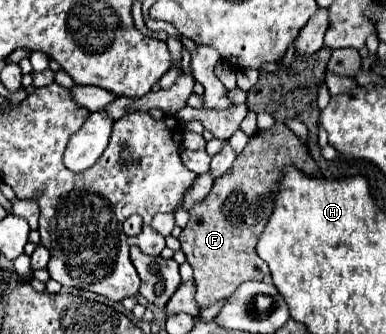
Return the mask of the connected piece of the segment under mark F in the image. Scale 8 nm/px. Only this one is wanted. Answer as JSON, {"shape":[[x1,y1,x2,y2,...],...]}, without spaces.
{"shape":[[276,121,270,131,258,131,250,137,248,145,234,161,234,167,218,177,208,197,190,209,190,221,178,239,194,269,196,301,202,309,230,297,240,283,260,281,268,273,266,263,256,253,256,243,272,213,272,191,276,195,286,165,296,165,304,173,322,177,300,139,278,139]]}

